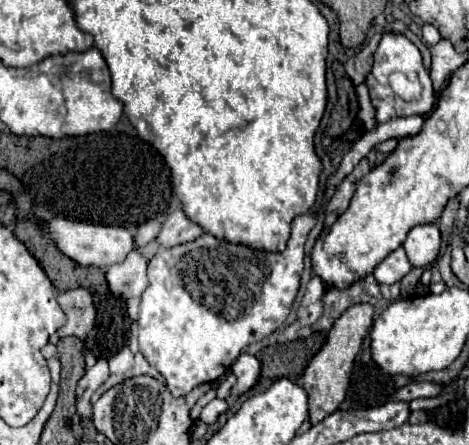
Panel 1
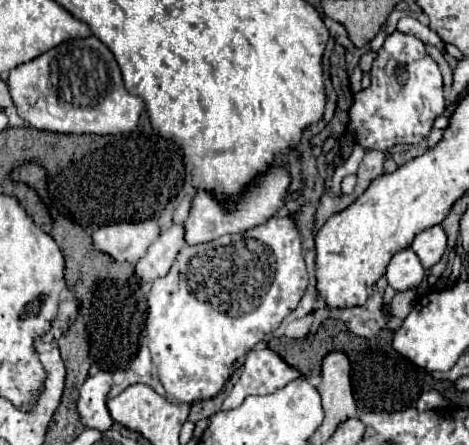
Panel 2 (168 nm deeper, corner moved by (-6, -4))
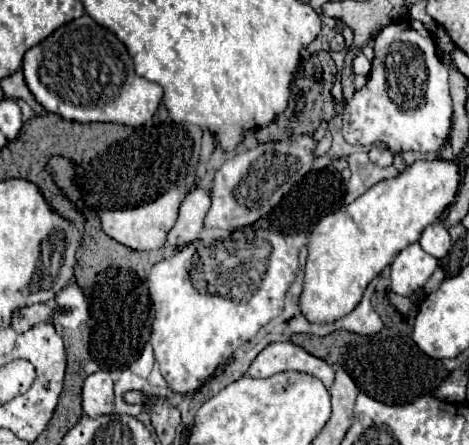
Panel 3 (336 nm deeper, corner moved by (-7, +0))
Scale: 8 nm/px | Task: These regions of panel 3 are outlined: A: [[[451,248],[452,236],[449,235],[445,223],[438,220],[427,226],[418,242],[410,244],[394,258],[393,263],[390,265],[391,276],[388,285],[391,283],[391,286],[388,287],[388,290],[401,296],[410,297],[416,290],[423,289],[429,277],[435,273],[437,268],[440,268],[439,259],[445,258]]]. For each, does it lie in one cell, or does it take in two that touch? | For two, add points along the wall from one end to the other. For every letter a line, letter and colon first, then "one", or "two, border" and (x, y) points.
A: two, border (418, 242), (430, 255), (438, 259)

